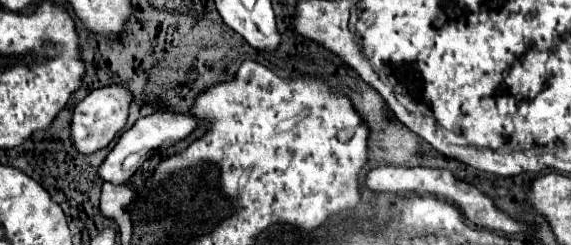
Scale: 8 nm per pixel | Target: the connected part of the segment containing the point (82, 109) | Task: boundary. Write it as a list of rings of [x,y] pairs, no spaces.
[[[119,85],[93,89],[81,103],[77,103],[71,119],[71,139],[77,153],[89,155],[99,151],[101,147],[107,147],[115,139],[115,135],[125,127],[129,103],[131,103],[131,93]]]

